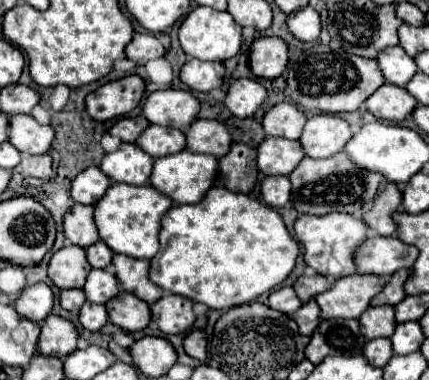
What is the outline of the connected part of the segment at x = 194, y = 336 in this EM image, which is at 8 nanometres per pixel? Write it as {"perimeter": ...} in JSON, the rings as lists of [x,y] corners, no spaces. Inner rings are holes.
{"perimeter":[[[191,330],[185,338],[185,352],[191,358],[197,358],[199,362],[205,362],[207,358],[207,336],[203,330]]]}

